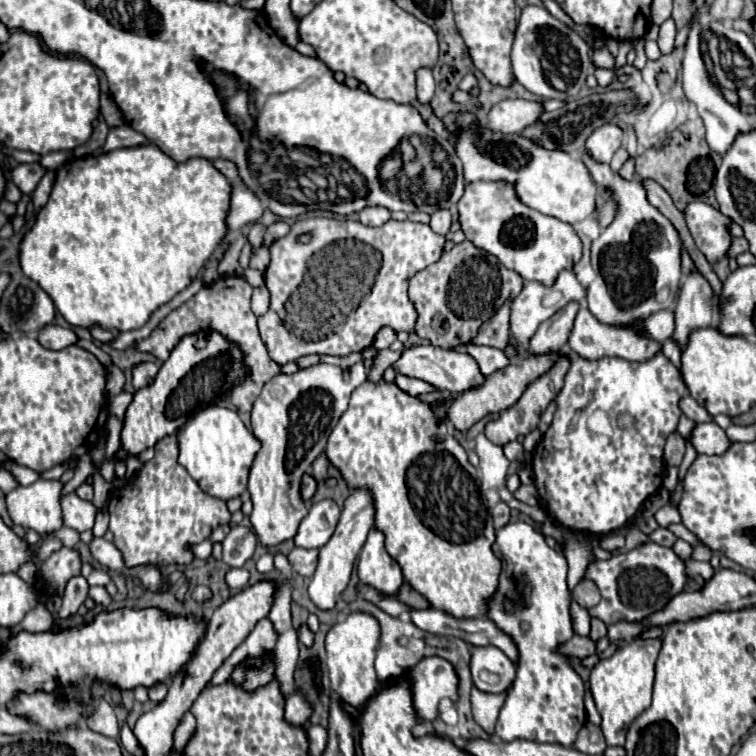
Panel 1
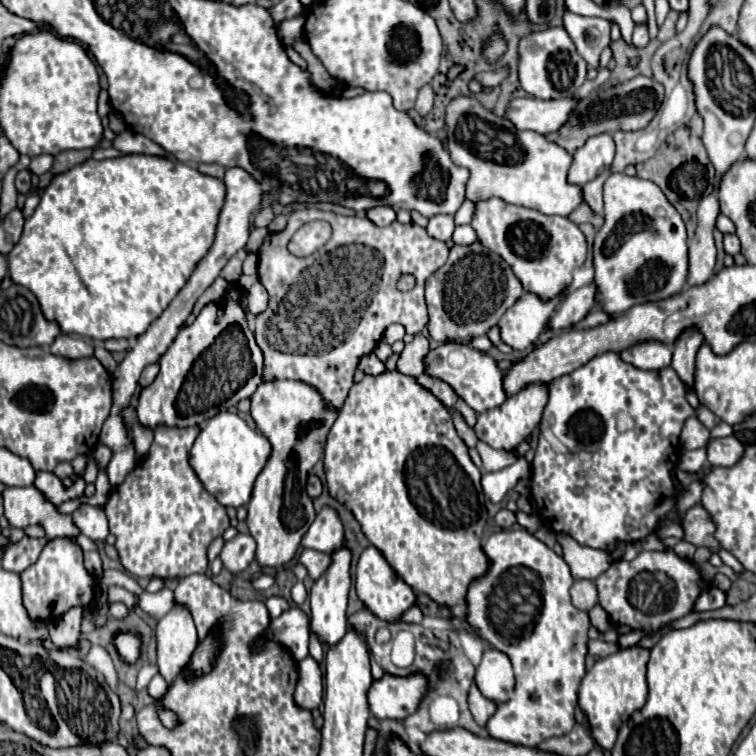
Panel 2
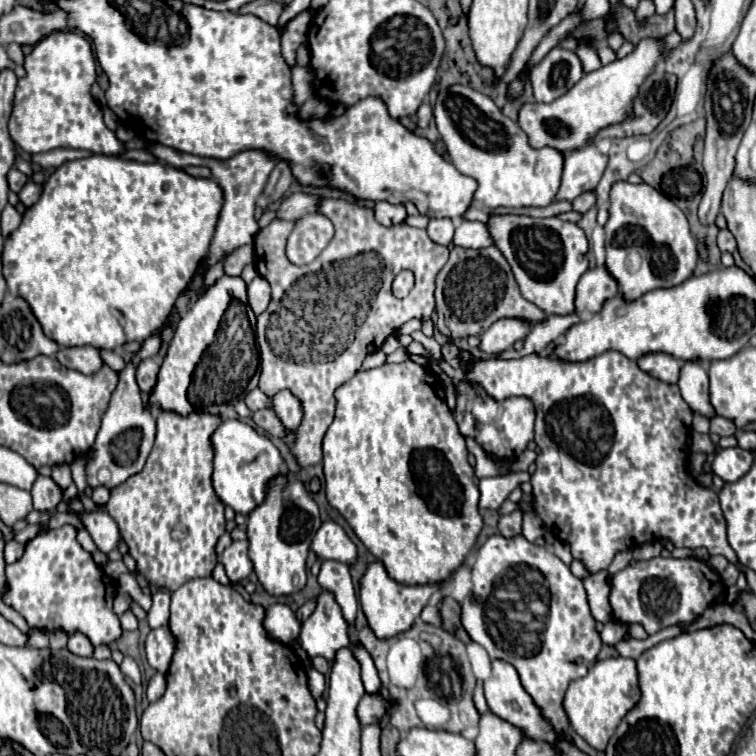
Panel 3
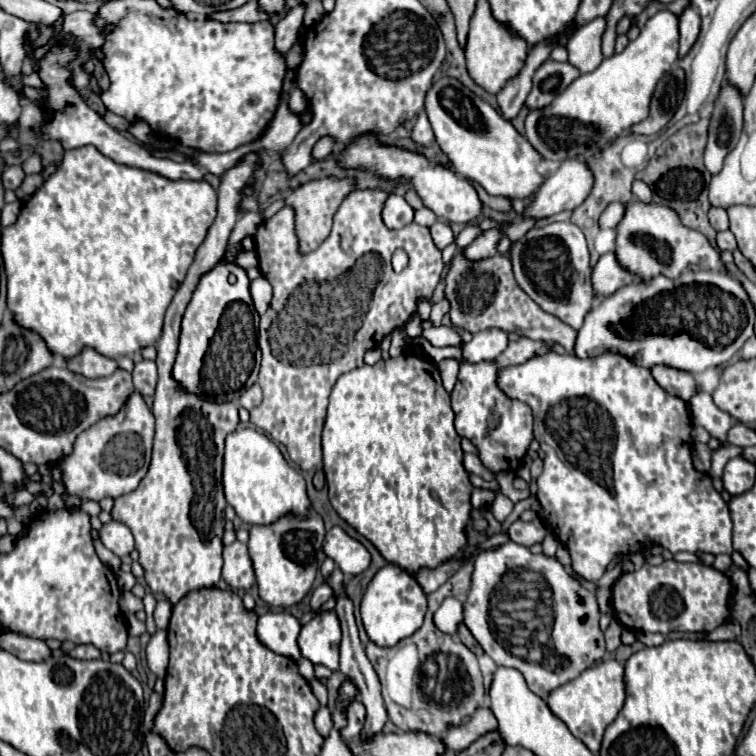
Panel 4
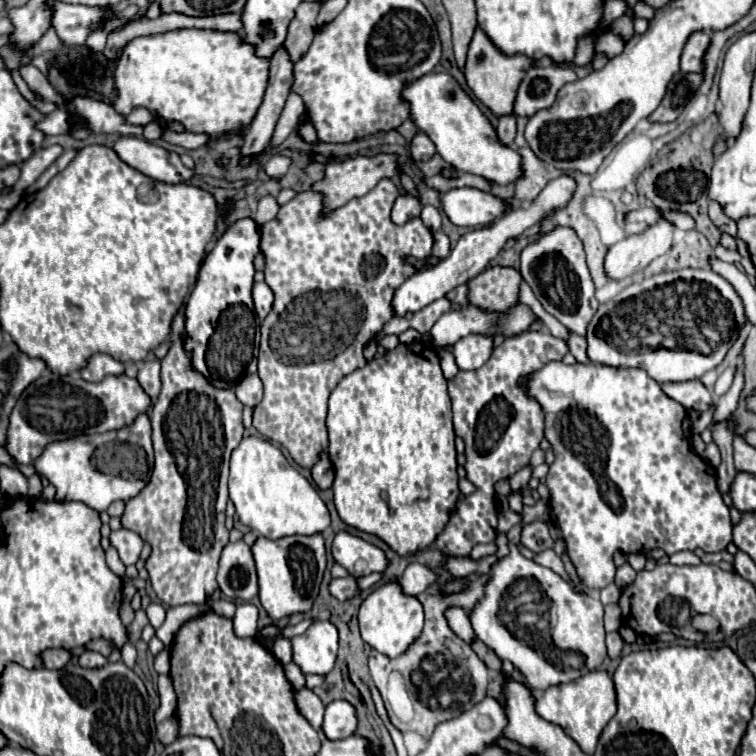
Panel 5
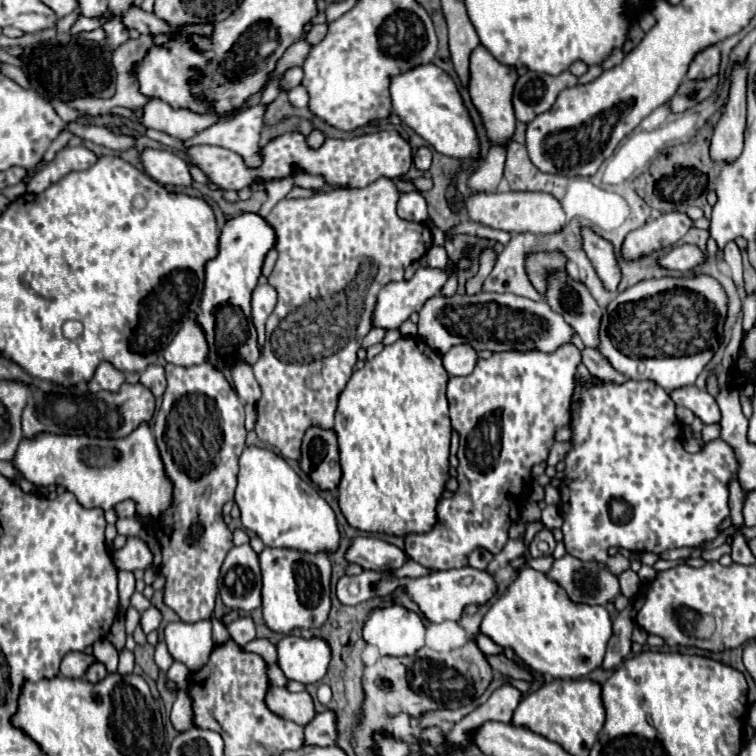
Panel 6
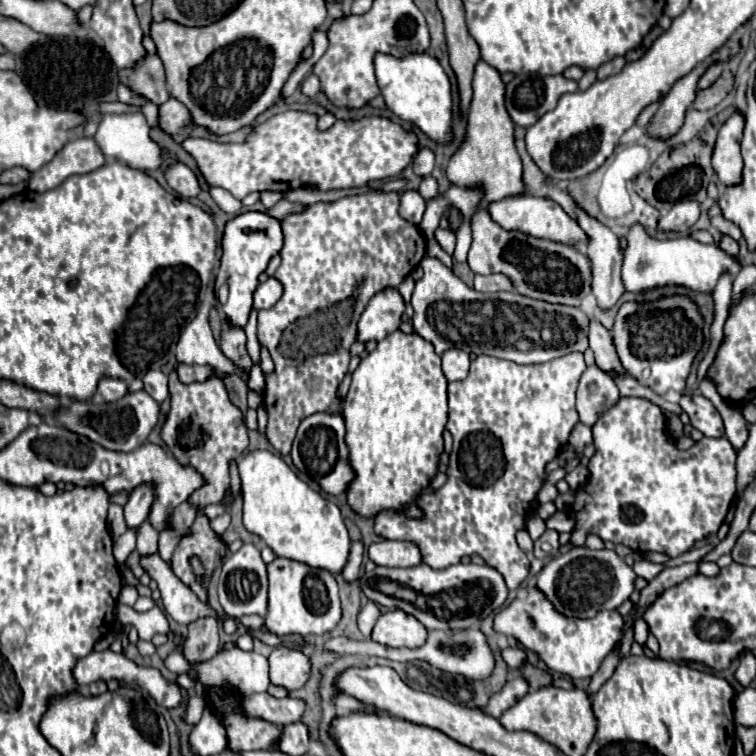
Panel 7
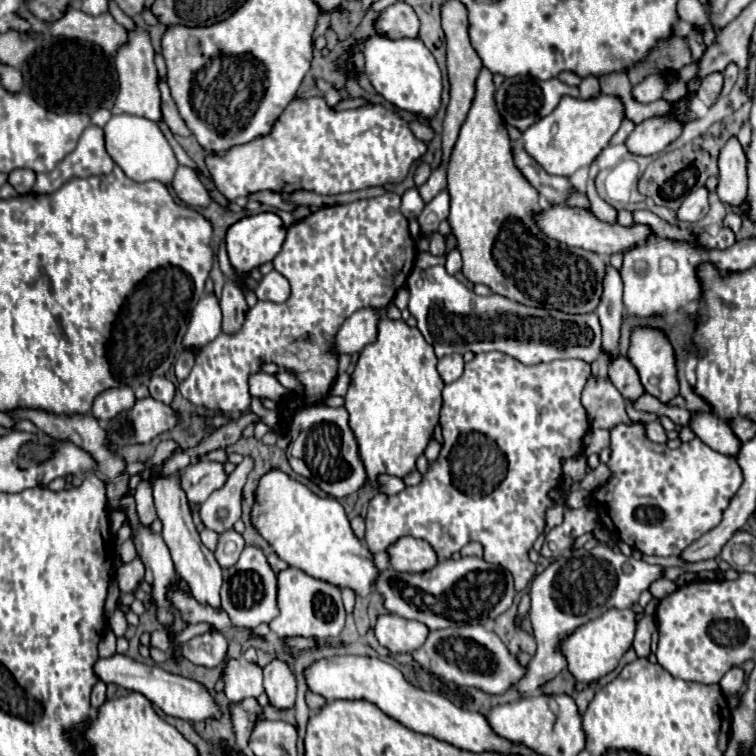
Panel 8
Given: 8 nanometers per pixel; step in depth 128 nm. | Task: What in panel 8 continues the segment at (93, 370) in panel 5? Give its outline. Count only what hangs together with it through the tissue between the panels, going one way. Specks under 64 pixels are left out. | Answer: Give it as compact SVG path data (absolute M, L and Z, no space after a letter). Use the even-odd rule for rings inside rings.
M128 386L112 388L112 390L102 392L102 394L94 400L92 416L94 416L94 418L100 418L100 420L112 420L112 418L116 418L120 412L132 408L134 402L136 402L136 396L134 396L132 388L128 388Z

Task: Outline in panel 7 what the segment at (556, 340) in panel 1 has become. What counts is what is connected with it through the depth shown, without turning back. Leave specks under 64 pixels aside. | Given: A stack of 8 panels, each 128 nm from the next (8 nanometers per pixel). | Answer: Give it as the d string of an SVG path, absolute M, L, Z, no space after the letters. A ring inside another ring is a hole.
M686 200L680 204L674 204L672 210L660 218L658 228L660 230L674 230L686 234L690 226L700 218L700 204L696 200Z

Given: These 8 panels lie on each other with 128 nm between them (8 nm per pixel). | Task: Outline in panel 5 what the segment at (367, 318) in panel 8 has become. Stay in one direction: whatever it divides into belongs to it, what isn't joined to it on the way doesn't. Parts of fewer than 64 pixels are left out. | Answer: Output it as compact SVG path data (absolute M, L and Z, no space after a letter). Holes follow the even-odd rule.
M560 176L552 182L548 182L548 186L540 192L540 196L530 204L530 208L516 208L508 214L504 214L498 222L490 224L490 226L484 226L484 228L478 228L474 232L468 232L464 234L458 244L454 246L454 250L450 252L448 258L440 260L438 264L434 264L432 268L426 268L426 270L420 270L416 274L412 274L404 284L400 284L400 288L396 288L396 296L392 298L392 310L396 316L404 316L406 312L418 312L422 308L426 308L430 302L446 296L450 290L454 290L456 286L472 280L472 276L478 276L484 266L498 256L498 252L504 248L506 240L508 238L518 238L526 228L534 226L538 220L542 220L550 210L554 208L562 208L564 204L568 204L568 200L572 198L572 192L574 192L576 184L570 176Z

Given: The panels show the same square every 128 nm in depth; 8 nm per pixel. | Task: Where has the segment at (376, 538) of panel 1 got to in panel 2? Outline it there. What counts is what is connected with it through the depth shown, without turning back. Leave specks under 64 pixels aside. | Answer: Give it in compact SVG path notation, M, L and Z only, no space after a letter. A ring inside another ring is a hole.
M366 548L358 560L358 568L356 568L356 592L358 592L358 598L364 602L364 606L374 614L378 616L380 620L384 622L400 622L402 614L416 604L416 594L414 590L404 584L396 574L394 570L390 568L390 564L386 562L386 558L374 548Z

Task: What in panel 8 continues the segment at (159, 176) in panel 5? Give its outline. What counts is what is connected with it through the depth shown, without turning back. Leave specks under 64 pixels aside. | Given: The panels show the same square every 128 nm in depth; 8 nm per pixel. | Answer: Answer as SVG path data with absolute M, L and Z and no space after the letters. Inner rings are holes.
M178 166L176 176L174 176L174 182L172 182L172 188L174 188L176 196L178 196L182 202L186 202L188 206L192 206L192 208L208 206L208 204L210 204L210 194L208 194L208 190L202 186L200 178L196 176L196 172L194 172L192 168Z

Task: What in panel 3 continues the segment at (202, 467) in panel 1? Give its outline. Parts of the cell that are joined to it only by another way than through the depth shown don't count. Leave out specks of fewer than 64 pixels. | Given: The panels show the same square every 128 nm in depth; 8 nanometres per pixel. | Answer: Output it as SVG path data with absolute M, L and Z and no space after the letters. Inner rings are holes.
M224 420L212 436L214 446L214 490L218 498L230 506L234 512L248 516L256 506L260 506L268 492L268 482L276 476L288 474L288 466L280 450L270 442L270 438L258 434L252 426L242 420Z

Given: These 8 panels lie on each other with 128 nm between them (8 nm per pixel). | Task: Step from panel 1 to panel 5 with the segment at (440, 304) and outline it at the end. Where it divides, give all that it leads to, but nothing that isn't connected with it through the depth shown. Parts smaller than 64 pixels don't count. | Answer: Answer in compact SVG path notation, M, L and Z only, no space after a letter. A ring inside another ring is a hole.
M490 268L468 280L470 304L482 310L504 312L518 302L520 272L514 268ZM570 332L568 346L570 346L570 354L574 354L574 358L576 358L578 362L582 362L582 364L590 364L588 354L586 354L586 348L588 348L586 338L582 338L582 336L578 336L578 334Z

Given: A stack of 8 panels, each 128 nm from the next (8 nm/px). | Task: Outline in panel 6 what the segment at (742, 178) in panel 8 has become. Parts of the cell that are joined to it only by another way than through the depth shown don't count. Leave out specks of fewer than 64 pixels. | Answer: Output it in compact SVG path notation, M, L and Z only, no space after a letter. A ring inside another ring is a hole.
M734 66L730 96L724 106L724 114L714 128L710 156L718 164L730 164L740 156L746 128L746 68Z

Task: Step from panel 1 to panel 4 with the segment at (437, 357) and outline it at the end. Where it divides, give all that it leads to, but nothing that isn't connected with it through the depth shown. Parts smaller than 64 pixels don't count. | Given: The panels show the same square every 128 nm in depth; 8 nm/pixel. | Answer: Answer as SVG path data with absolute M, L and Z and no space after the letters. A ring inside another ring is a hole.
M548 352L544 356L534 356L526 364L520 366L510 366L498 374L498 384L502 392L510 398L526 402L532 412L534 412L534 438L540 442L541 449L546 453L543 459L543 472L538 478L538 500L542 504L542 514L554 532L554 536L568 548L570 558L572 558L572 568L586 580L600 580L602 574L606 572L608 564L612 562L614 556L622 554L632 554L632 552L642 552L644 548L650 548L654 544L660 544L662 548L670 550L672 554L686 550L686 552L710 552L710 554L732 554L732 520L726 502L722 496L714 490L712 478L706 472L694 470L692 464L692 448L690 448L692 420L688 416L688 406L684 400L670 396L664 388L656 384L652 378L650 370L636 366L622 354L602 354L598 358L588 358L580 360L578 356L572 354L556 354Z

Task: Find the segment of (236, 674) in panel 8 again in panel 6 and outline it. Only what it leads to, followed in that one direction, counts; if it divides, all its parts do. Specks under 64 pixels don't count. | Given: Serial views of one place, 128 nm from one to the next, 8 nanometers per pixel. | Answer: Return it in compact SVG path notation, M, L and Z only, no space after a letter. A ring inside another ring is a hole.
M164 642L156 644L156 664L160 666L160 670L162 670L162 672L166 672L166 670L172 666L172 662L174 662L174 658L170 656L170 652L168 652L166 644L164 644ZM266 664L268 668L268 684L270 686L284 686L288 680L286 676L282 674L282 670L278 668L278 664Z

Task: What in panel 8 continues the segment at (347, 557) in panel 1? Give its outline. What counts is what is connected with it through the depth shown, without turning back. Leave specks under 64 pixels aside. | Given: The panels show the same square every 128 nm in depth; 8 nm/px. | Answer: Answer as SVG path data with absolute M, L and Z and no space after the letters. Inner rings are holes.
M278 658L272 660L264 668L264 692L274 708L278 708L278 710L292 708L294 698L296 698L294 670Z

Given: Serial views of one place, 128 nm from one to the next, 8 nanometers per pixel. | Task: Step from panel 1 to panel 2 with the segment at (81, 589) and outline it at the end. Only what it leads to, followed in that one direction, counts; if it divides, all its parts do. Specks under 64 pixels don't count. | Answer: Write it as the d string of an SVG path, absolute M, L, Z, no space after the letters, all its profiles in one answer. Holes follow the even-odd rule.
M72 608L62 618L54 620L52 624L48 624L52 644L58 646L58 648L70 648L70 650L78 652L80 622L82 622L82 610L80 608Z

